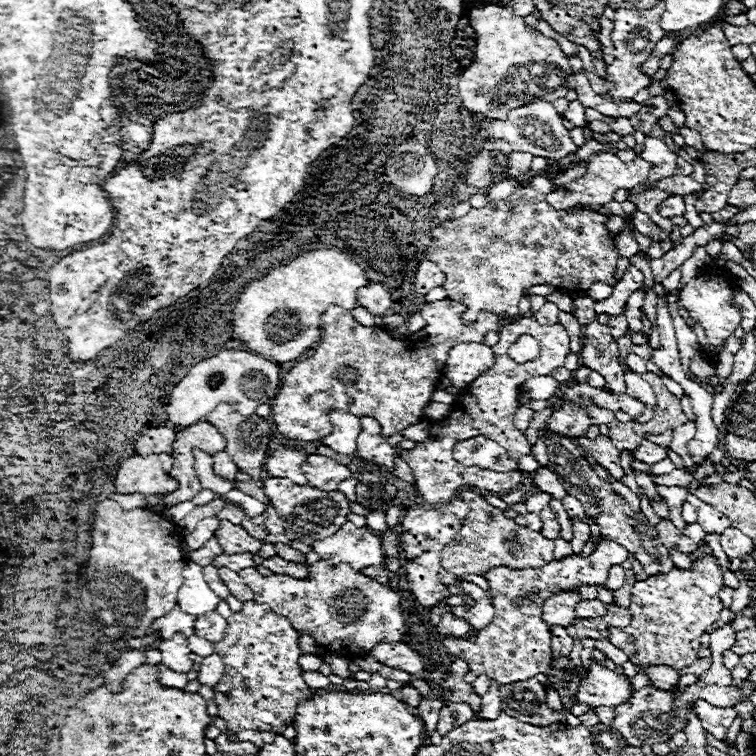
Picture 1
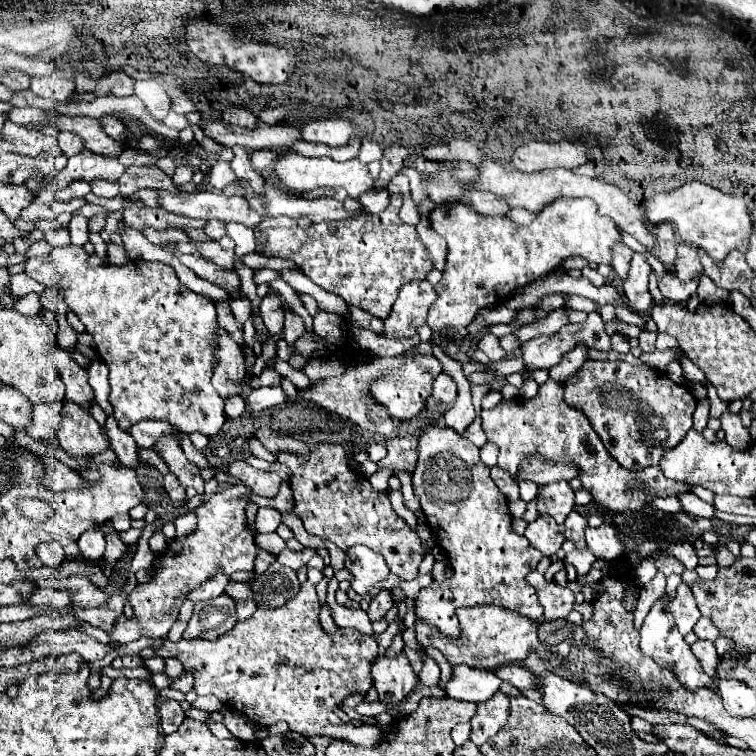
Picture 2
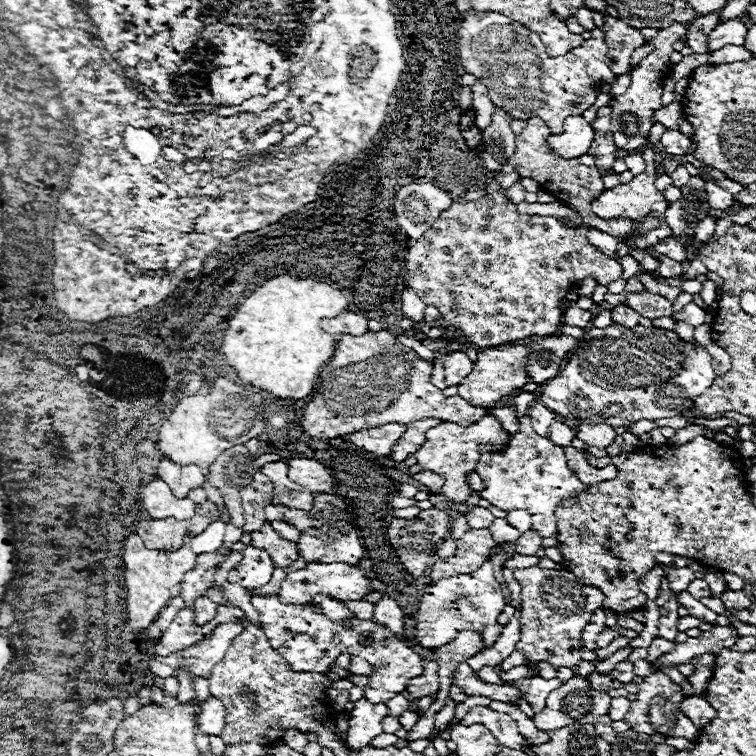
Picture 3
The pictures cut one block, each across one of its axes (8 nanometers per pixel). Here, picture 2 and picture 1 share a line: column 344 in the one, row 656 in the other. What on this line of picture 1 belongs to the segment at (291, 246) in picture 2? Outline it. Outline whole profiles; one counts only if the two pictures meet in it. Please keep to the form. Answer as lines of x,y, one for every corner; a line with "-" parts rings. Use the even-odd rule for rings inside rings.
254,600
244,602
242,610
228,618
226,636
214,646
224,662
224,676
214,686
214,702
218,716
226,722
230,732
260,730
280,734
294,722
296,706
316,694
302,678
298,664
302,650
298,638
300,634
286,616

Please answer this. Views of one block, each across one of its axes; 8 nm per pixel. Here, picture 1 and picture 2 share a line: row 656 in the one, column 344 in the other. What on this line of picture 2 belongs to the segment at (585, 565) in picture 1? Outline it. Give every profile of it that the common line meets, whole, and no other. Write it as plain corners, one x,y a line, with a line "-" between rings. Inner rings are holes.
322,444
312,448
306,456
280,452
276,458
294,474
290,480
296,500
294,512
310,534
334,542
340,550
364,544
374,552
380,552
386,558
388,568
396,570
396,575
404,580
413,580
419,575
418,569
424,557
422,540
392,510
388,492
374,490
368,478
348,466
342,446

